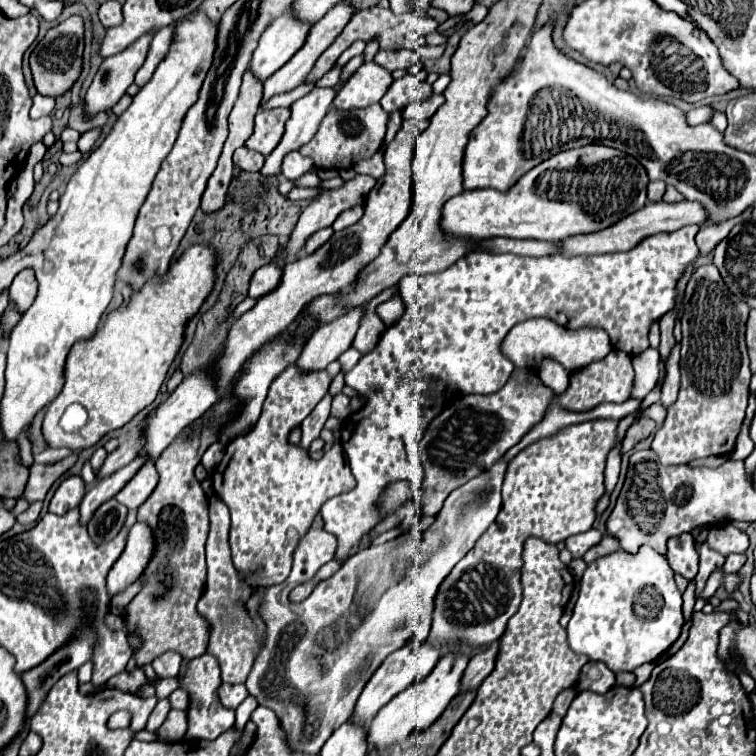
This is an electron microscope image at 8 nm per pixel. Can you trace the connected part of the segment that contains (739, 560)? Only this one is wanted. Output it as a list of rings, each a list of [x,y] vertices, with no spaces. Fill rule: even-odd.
[[[729,554],[723,564],[723,572],[739,572],[739,568],[745,564],[745,554]]]

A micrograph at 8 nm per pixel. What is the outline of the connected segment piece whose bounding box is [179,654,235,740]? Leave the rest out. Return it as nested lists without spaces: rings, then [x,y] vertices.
[[[203,654],[203,656],[193,658],[191,664],[193,664],[193,684],[179,684],[179,688],[189,694],[189,708],[187,708],[189,728],[187,728],[187,738],[215,740],[219,734],[223,734],[225,730],[233,728],[233,724],[235,724],[235,710],[227,710],[219,702],[217,690],[221,686],[221,672],[219,672],[217,660],[211,654]]]

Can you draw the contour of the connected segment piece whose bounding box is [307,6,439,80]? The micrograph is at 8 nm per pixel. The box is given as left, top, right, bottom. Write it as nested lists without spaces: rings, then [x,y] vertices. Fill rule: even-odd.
[[[379,6],[367,8],[367,10],[363,10],[363,12],[355,12],[353,18],[349,20],[349,24],[343,28],[343,32],[341,32],[341,34],[333,40],[333,44],[319,56],[319,60],[317,60],[315,68],[311,70],[311,74],[307,76],[307,80],[319,80],[323,74],[327,74],[327,72],[331,70],[331,66],[337,62],[337,58],[343,54],[343,50],[347,50],[355,40],[365,40],[365,42],[369,42],[373,36],[379,36],[381,48],[383,48],[383,50],[393,50],[393,48],[403,48],[403,46],[409,44],[407,38],[405,38],[407,34],[417,32],[419,36],[423,36],[423,34],[427,34],[427,32],[433,32],[437,26],[439,26],[437,20],[431,20],[431,18],[425,18],[425,16],[419,16],[419,14],[417,14],[417,20],[415,20],[415,12],[395,16],[391,10],[383,10],[383,8],[379,8]],[[419,18],[423,18],[423,20],[421,20],[421,26],[423,26],[421,32],[419,32]]]

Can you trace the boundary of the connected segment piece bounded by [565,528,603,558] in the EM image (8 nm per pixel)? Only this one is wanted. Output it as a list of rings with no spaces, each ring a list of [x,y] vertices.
[[[591,528],[583,534],[575,534],[575,536],[569,536],[565,540],[565,548],[573,554],[573,558],[581,558],[593,544],[597,544],[599,540],[603,538],[603,534],[597,530],[597,528]]]

